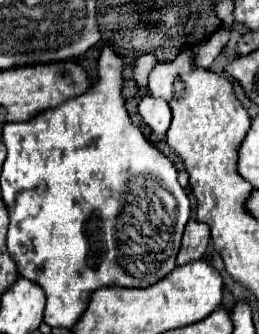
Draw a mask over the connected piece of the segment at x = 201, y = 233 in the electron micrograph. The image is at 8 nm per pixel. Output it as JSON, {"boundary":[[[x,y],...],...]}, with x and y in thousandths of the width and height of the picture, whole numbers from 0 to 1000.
{"boundary":[[[734,659],[718,671],[703,737],[695,737],[695,754],[687,754],[687,796],[780,772],[780,760],[803,743],[803,725],[811,725],[811,683],[780,665]]]}

